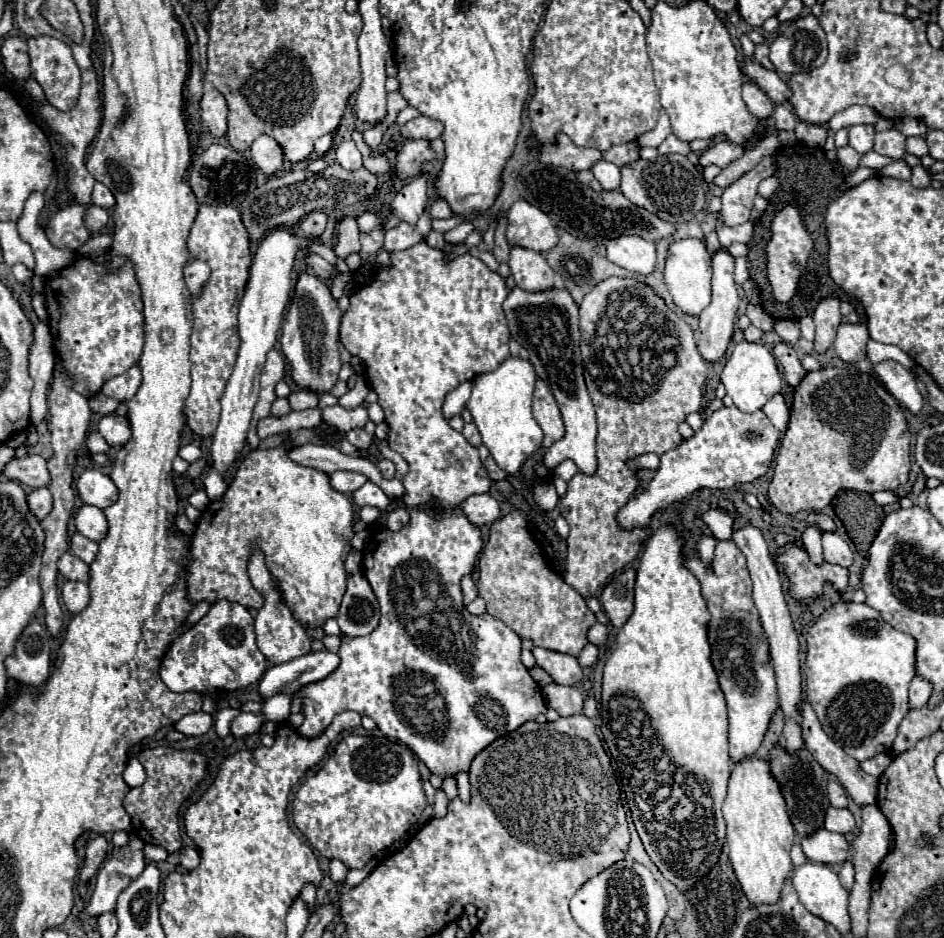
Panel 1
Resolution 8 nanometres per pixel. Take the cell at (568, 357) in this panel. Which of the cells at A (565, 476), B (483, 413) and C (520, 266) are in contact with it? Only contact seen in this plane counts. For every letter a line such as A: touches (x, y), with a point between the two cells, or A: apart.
A: touches (571, 461)
B: touches (534, 368)
C: touches (534, 292)

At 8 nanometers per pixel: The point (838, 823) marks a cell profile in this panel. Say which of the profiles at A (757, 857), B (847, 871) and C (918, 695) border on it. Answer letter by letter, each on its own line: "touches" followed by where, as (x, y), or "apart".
A: apart
B: apart
C: apart

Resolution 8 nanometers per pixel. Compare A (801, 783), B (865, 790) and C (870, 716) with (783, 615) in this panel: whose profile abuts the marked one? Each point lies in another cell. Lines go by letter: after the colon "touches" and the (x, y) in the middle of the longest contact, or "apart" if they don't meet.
A: touches (789, 751)
B: touches (800, 722)
C: touches (803, 685)

